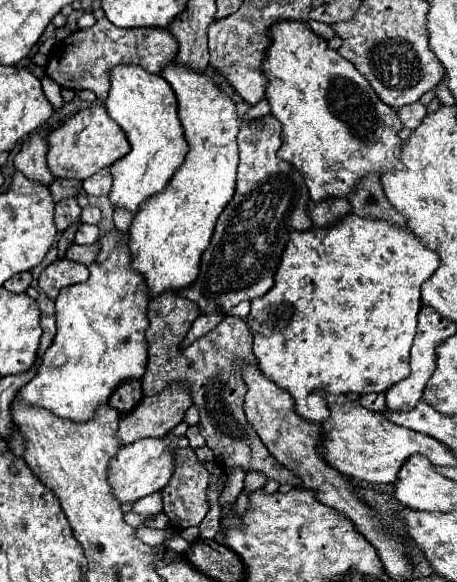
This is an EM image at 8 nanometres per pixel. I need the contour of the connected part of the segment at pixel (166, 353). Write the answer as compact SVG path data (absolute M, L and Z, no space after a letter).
M161 292L149 302L149 362L141 378L145 396L163 392L163 388L167 388L171 382L187 384L191 388L191 400L201 416L201 436L205 436L205 444L215 452L215 464L225 470L237 466L243 470L257 470L279 484L299 486L299 478L295 478L291 470L287 470L275 460L275 456L269 454L257 432L247 424L243 412L247 386L243 382L241 370L245 364L255 364L255 354L251 352L253 334L249 332L249 326L239 316L227 314L207 336L195 340L195 344L189 348L181 348L181 342L197 316L199 312L195 304L175 292Z

